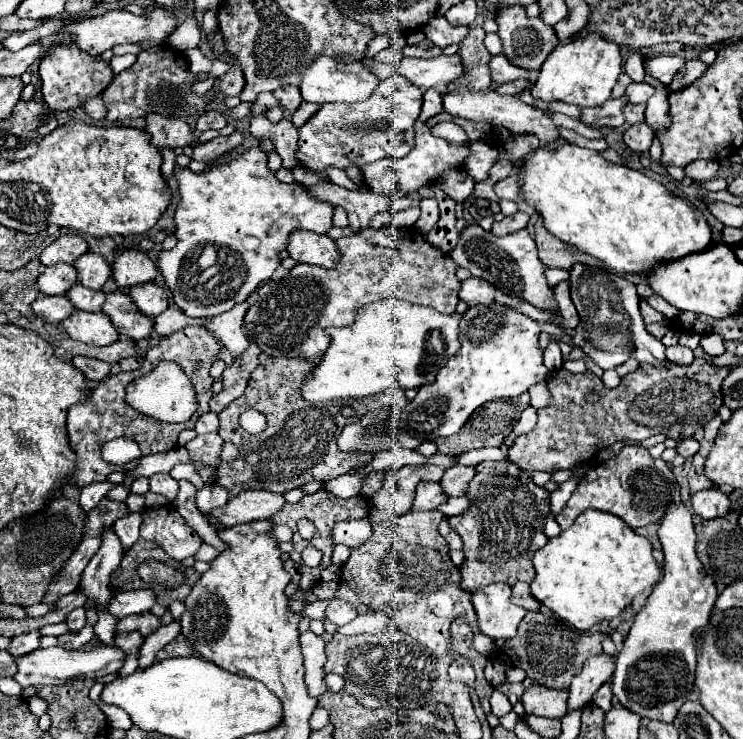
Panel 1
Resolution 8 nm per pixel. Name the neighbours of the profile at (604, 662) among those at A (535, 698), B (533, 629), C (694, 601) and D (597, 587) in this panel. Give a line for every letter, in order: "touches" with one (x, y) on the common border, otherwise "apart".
A: touches (567, 700)
B: touches (582, 666)
C: touches (613, 669)
D: apart

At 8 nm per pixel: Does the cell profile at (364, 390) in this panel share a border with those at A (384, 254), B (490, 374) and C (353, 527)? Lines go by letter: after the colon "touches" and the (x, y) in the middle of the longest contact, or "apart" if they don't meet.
A: touches (377, 301)
B: touches (450, 358)
C: apart

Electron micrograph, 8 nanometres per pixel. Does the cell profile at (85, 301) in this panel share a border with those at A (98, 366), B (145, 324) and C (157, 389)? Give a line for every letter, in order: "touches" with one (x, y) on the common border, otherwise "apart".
A: apart
B: touches (104, 302)
C: apart

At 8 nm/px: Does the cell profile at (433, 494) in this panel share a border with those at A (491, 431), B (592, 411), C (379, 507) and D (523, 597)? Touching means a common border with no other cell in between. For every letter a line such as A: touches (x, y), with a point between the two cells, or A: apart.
A: apart
B: apart
C: touches (416, 486)
D: apart

